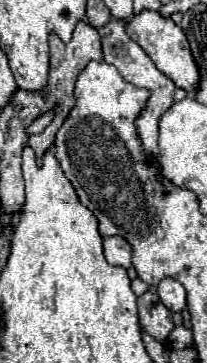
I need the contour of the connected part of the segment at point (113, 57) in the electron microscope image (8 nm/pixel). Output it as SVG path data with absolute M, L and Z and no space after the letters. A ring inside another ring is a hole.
M112 18L102 30L100 30L100 38L102 38L102 50L104 50L104 60L112 66L118 68L118 72L128 80L132 82L134 86L138 88L148 88L152 92L146 108L142 110L140 118L136 120L136 126L138 126L138 132L140 132L140 138L142 138L142 144L148 152L152 152L154 156L158 154L158 146L156 146L156 140L158 140L158 120L160 116L172 106L172 94L176 90L174 82L170 78L166 78L156 66L154 62L148 58L148 54L126 34L126 22L124 20L116 20Z

